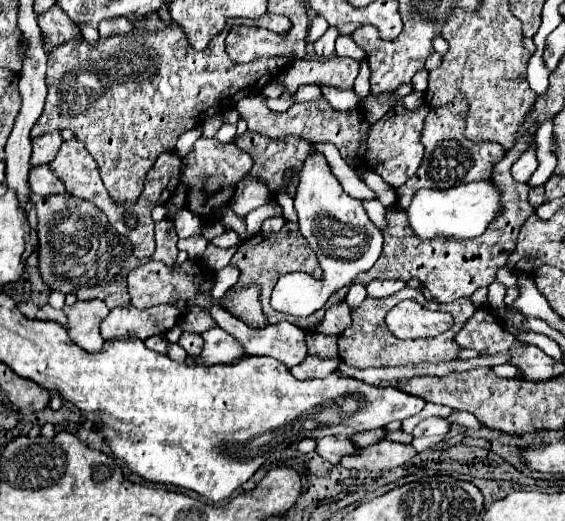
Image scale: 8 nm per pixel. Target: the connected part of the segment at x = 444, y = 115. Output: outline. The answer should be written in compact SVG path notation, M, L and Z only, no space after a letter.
M458 97L456 101L452 101L446 107L432 107L426 115L424 121L424 129L422 129L422 145L424 145L424 159L422 165L418 167L418 171L414 173L412 179L408 179L402 187L396 189L398 195L398 205L404 209L408 207L412 195L422 189L422 187L430 187L430 189L450 189L454 185L462 185L462 183L470 183L470 181L482 181L490 177L492 165L498 163L504 157L504 149L494 143L494 141L482 141L482 143L472 143L468 139L462 137L462 115L454 115L454 103L462 103L462 97Z

